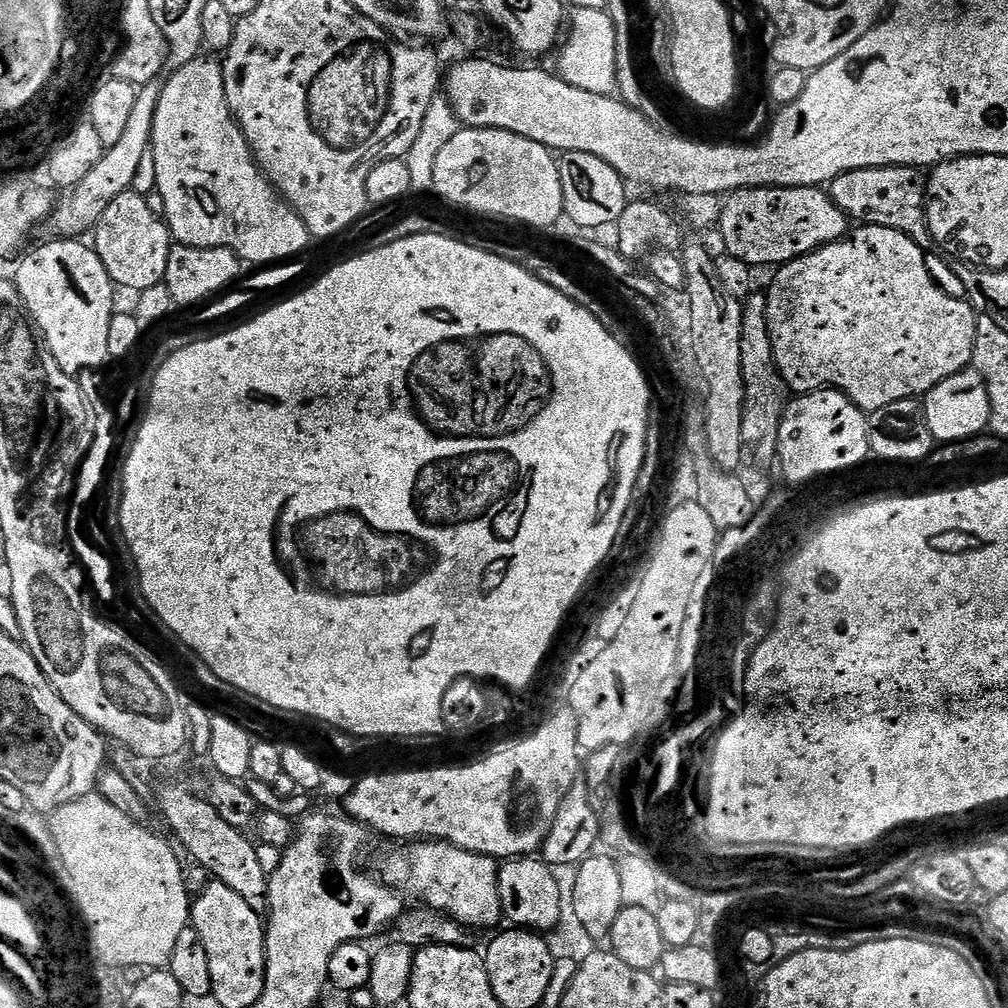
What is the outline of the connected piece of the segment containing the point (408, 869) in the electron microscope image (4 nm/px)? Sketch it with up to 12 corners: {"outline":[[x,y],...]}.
{"outline":[[438,840],[385,858],[383,883],[469,930],[501,923],[500,864]]}

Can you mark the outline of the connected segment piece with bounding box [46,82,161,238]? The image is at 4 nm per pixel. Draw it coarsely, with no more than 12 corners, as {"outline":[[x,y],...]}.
{"outline":[[161,85],[139,89],[122,139],[58,200],[56,238],[91,233],[152,146]]}

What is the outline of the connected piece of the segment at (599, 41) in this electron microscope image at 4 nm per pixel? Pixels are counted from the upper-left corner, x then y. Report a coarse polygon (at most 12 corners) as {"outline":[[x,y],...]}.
{"outline":[[572,8],[558,75],[590,94],[616,85],[615,24]]}

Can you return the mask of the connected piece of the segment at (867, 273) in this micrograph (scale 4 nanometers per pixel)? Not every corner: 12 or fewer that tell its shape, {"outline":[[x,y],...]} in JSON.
{"outline":[[896,228],[775,269],[793,393],[865,414],[972,364],[976,311]]}

